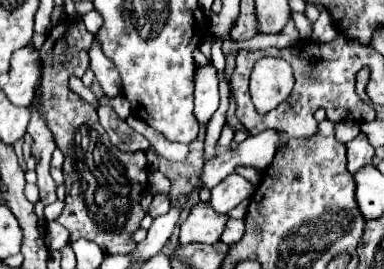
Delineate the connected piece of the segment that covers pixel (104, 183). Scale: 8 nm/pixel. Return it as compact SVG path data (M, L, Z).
M73 17L73 23L63 23L61 27L63 27L63 33L55 39L47 39L47 43L41 47L41 55L45 63L43 63L43 83L41 83L39 105L41 105L41 115L45 115L45 123L49 123L49 129L53 131L57 149L65 155L63 177L65 177L67 197L71 197L71 219L69 219L69 209L67 209L63 223L69 225L71 221L71 241L85 237L89 241L95 241L103 249L103 253L131 253L135 249L131 235L135 229L139 229L139 221L145 215L145 211L139 207L139 195L147 187L147 173L149 173L147 159L145 159L145 153L143 155L121 153L115 145L111 145L107 133L103 131L103 127L99 127L97 109L69 89L69 77L71 75L83 77L83 73L89 69L87 53L95 37L85 29L83 21L77 17Z

